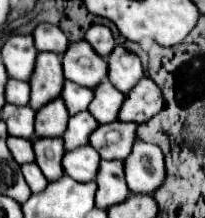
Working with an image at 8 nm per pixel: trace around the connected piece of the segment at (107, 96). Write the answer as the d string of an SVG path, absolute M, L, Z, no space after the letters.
M103 79L97 87L95 87L95 97L89 105L89 113L93 113L95 121L99 123L113 123L117 121L117 113L119 107L123 105L125 95L119 93L119 89L115 89L109 79Z

